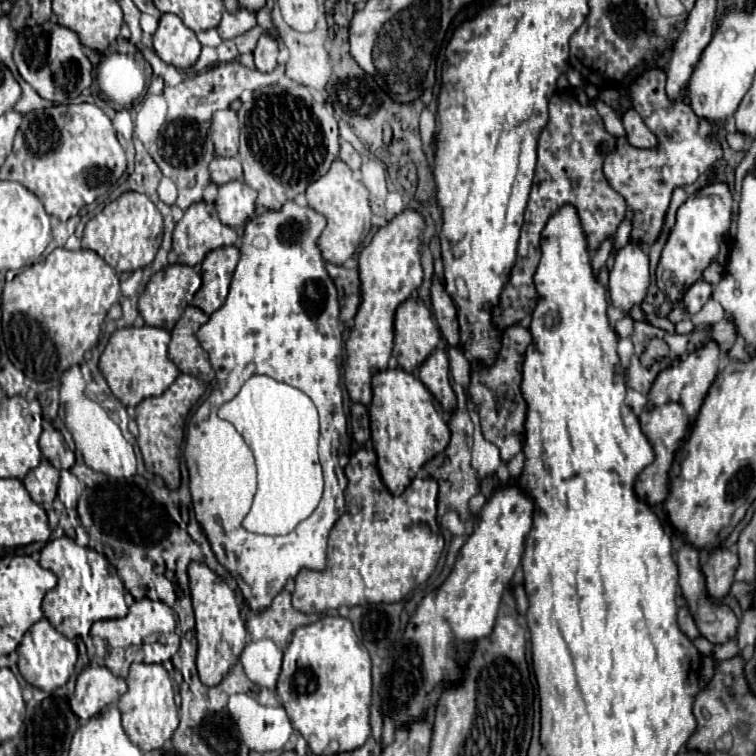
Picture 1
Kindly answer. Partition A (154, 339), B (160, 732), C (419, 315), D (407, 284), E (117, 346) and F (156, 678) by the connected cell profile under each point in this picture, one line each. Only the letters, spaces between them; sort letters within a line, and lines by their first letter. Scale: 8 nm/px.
A E
B F
C
D

